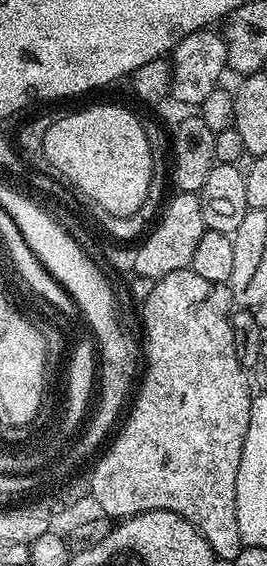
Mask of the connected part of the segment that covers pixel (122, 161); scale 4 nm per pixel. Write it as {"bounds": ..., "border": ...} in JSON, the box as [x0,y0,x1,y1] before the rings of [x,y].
{"bounds":[42,104,152,214],"border":[[[97,104],[94,108],[81,108],[77,113],[66,114],[46,132],[42,142],[44,158],[49,159],[48,167],[61,168],[61,173],[68,174],[93,200],[101,200],[104,208],[114,208],[119,214],[132,208],[146,207],[148,186],[152,178],[151,146],[147,144],[141,120],[133,117],[125,108],[117,104]]]}

